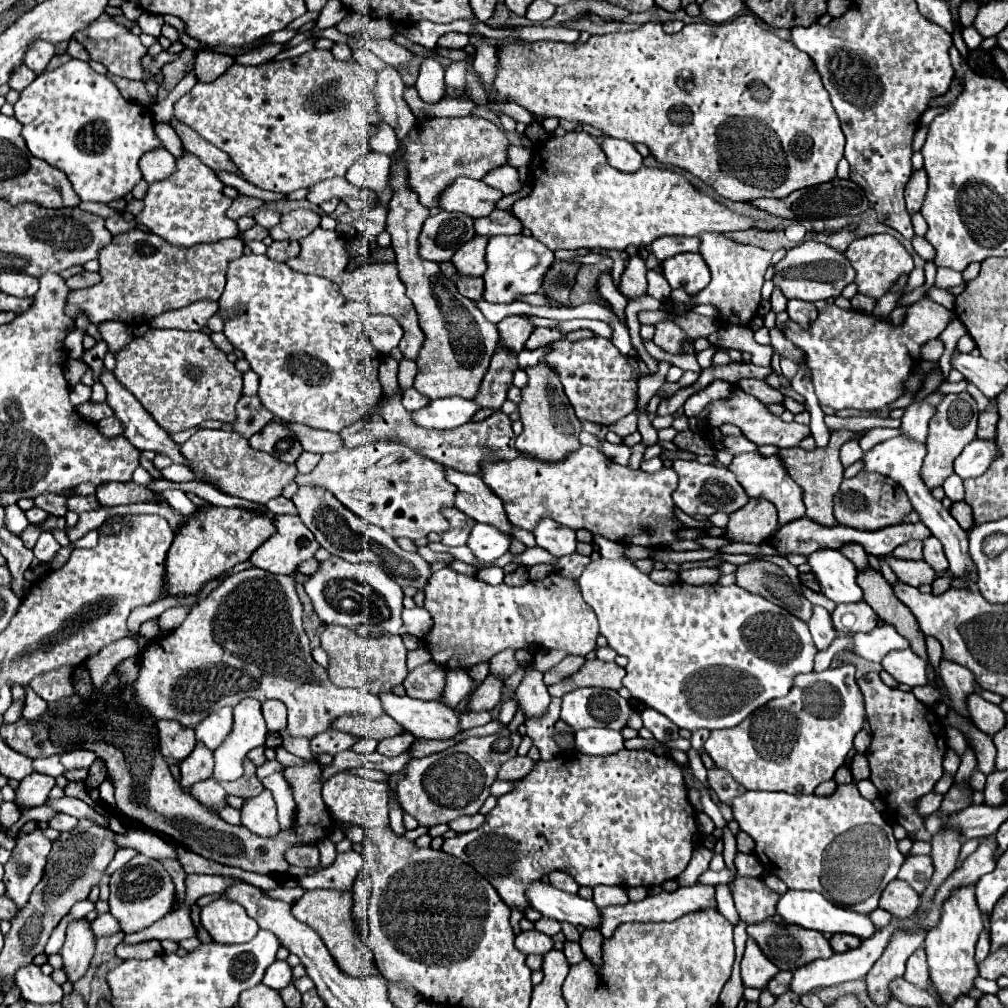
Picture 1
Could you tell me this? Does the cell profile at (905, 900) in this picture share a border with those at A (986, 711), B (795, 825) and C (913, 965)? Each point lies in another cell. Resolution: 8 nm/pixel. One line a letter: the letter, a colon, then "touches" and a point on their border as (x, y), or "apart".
A: apart
B: touches (883, 890)
C: apart

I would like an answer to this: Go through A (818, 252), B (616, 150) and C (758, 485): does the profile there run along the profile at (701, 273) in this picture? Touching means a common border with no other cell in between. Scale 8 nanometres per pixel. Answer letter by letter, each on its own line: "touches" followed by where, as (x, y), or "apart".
A: apart
B: apart
C: apart

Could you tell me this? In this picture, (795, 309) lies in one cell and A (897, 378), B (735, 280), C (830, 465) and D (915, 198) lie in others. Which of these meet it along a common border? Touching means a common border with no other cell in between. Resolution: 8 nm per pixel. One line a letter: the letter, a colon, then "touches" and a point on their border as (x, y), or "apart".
A: touches (802, 326)
B: apart
C: apart
D: apart

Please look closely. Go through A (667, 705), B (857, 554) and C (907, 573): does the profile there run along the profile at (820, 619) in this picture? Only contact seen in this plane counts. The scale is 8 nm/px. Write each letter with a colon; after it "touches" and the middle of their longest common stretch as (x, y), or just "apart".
A: touches (812, 637)
B: apart
C: apart

